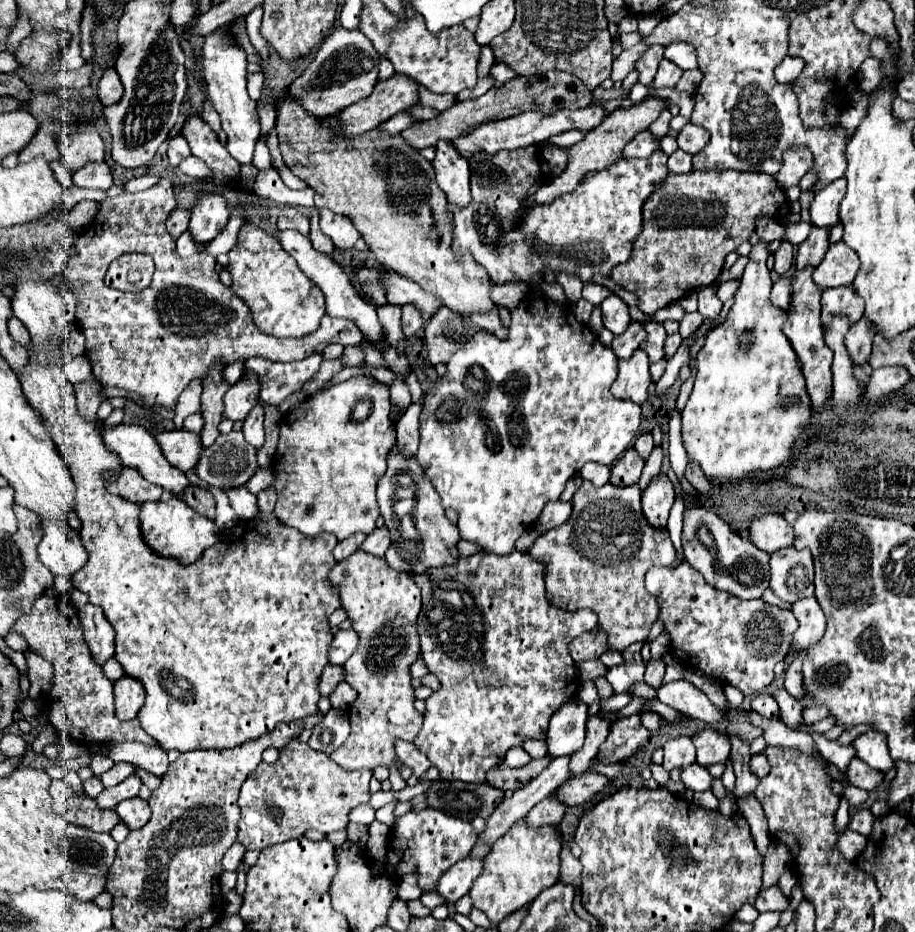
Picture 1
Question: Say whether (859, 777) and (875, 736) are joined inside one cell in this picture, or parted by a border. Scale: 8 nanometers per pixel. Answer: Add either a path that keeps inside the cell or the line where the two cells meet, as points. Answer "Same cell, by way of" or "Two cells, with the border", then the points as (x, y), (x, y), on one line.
Two cells, with the border (855, 756), (860, 761), (864, 761), (864, 763), (866, 763), (868, 767), (871, 767), (872, 769), (882, 770), (885, 773)

